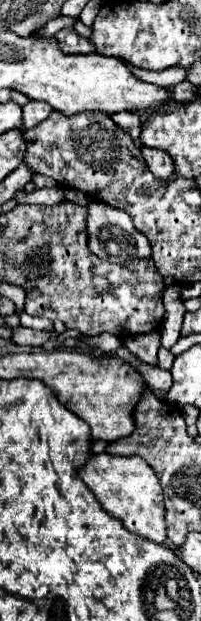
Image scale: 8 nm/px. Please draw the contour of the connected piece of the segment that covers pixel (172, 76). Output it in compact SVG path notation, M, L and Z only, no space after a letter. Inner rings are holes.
M171 66L171 70L161 70L161 72L149 72L149 70L139 70L139 68L131 68L131 72L137 76L137 78L143 78L143 82L151 82L151 84L157 84L157 86L175 86L179 82L185 80L185 70L181 66Z

